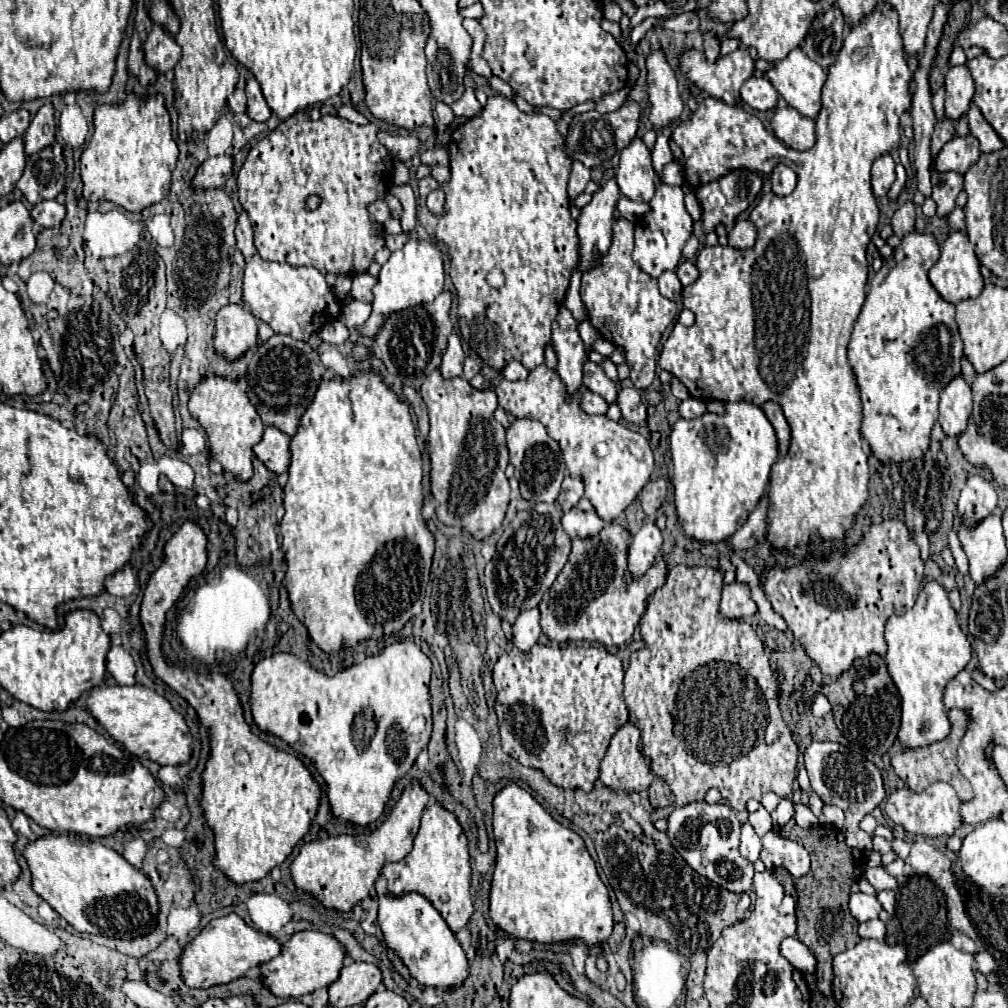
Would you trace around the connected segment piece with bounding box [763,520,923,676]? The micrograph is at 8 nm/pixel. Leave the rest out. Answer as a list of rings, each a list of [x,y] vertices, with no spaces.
[[[883,520],[869,528],[861,544],[845,554],[833,554],[829,560],[813,562],[813,568],[771,568],[765,576],[763,590],[805,654],[823,674],[839,676],[851,668],[855,658],[869,654],[885,656],[885,622],[915,604],[921,580],[923,560],[907,526],[901,520]]]

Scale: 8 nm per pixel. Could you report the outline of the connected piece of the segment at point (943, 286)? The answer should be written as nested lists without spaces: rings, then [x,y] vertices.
[[[955,232],[945,240],[943,250],[941,250],[941,258],[929,270],[929,282],[939,292],[939,296],[951,304],[957,304],[967,298],[977,298],[981,294],[985,282],[979,274],[979,258],[973,250],[973,244],[967,240],[967,236],[963,232]]]

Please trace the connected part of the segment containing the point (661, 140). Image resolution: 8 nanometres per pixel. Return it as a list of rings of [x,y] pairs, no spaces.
[[[659,132],[659,136],[657,136],[655,148],[651,152],[651,158],[653,158],[653,168],[655,168],[657,174],[663,172],[665,164],[673,162],[673,154],[671,154],[671,148],[669,148],[669,138],[663,132]]]

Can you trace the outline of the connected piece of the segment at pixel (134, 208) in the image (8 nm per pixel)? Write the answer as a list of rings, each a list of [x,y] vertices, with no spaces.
[[[129,94],[123,106],[101,104],[95,108],[93,124],[93,136],[79,160],[83,198],[87,202],[109,200],[127,212],[141,212],[161,202],[169,192],[179,154],[171,138],[171,118],[165,110],[163,96],[137,98]]]

